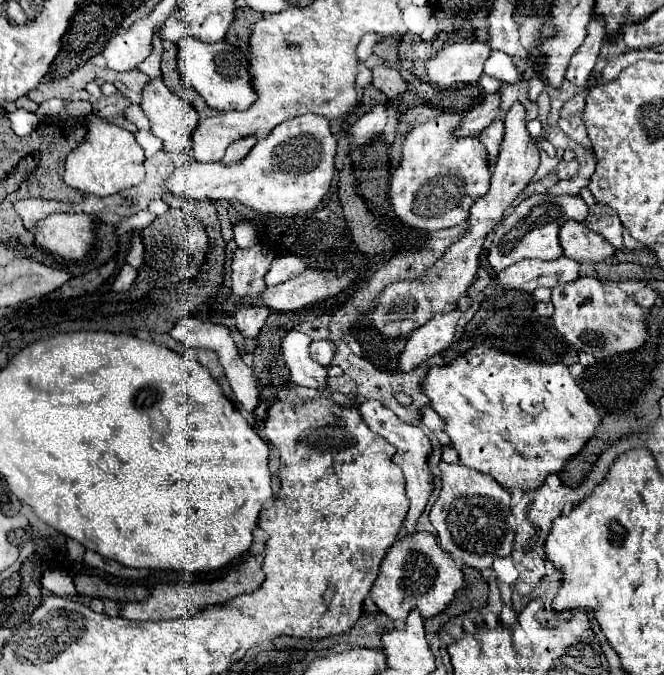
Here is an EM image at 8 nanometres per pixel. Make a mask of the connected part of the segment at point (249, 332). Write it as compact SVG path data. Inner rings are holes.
M240 307L240 311L236 311L234 321L238 331L246 337L246 339L256 339L260 329L264 327L266 317L270 315L270 311L264 311L262 307ZM258 321L262 321L258 325Z

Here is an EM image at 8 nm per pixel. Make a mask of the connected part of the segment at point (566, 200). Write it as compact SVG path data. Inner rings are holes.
M534 193L526 197L522 203L514 207L514 211L504 217L494 231L494 241L488 251L488 261L494 271L502 271L512 263L524 261L524 259L558 259L564 251L558 239L558 231L566 221L578 221L584 223L588 215L588 205L582 201L582 197L572 195L542 195Z

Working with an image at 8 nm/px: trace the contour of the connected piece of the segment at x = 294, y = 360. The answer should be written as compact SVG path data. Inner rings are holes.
M290 331L280 343L282 359L284 359L286 367L290 369L290 377L294 383L320 389L320 387L324 387L328 373L326 373L326 367L322 367L310 359L308 345L310 345L308 335L304 335L300 331Z

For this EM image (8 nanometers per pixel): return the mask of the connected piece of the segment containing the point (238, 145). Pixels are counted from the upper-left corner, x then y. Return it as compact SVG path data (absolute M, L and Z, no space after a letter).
M246 135L246 137L240 137L238 141L234 141L228 149L226 149L226 155L224 155L224 163L236 163L240 159L244 159L244 155L248 155L248 151L254 147L256 143L256 135Z

